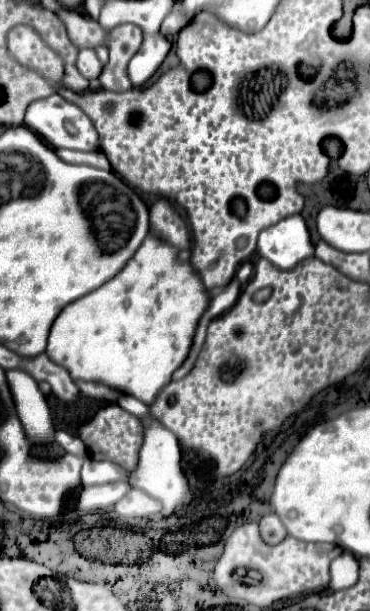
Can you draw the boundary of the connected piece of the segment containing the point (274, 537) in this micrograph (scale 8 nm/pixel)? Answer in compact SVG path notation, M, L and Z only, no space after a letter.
M273 512L261 518L259 528L261 528L261 536L267 544L279 544L287 536L287 530L285 530L283 522Z

